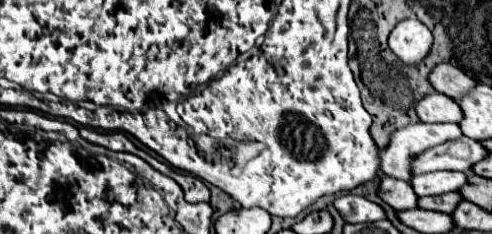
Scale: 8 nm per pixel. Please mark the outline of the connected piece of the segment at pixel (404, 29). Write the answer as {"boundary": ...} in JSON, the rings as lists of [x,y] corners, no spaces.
{"boundary":[[[420,20],[398,22],[388,38],[390,50],[400,58],[400,62],[408,66],[420,64],[428,56],[432,42],[432,32],[424,24],[420,24]]]}

